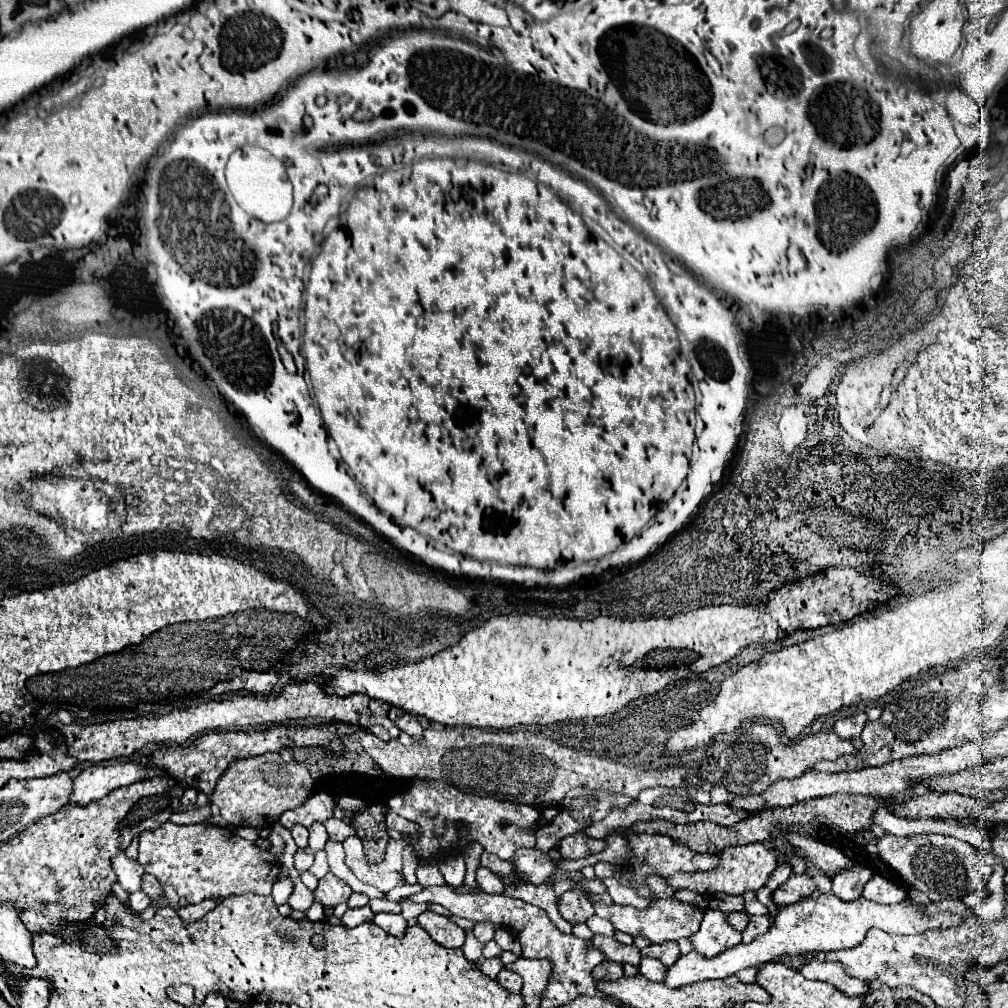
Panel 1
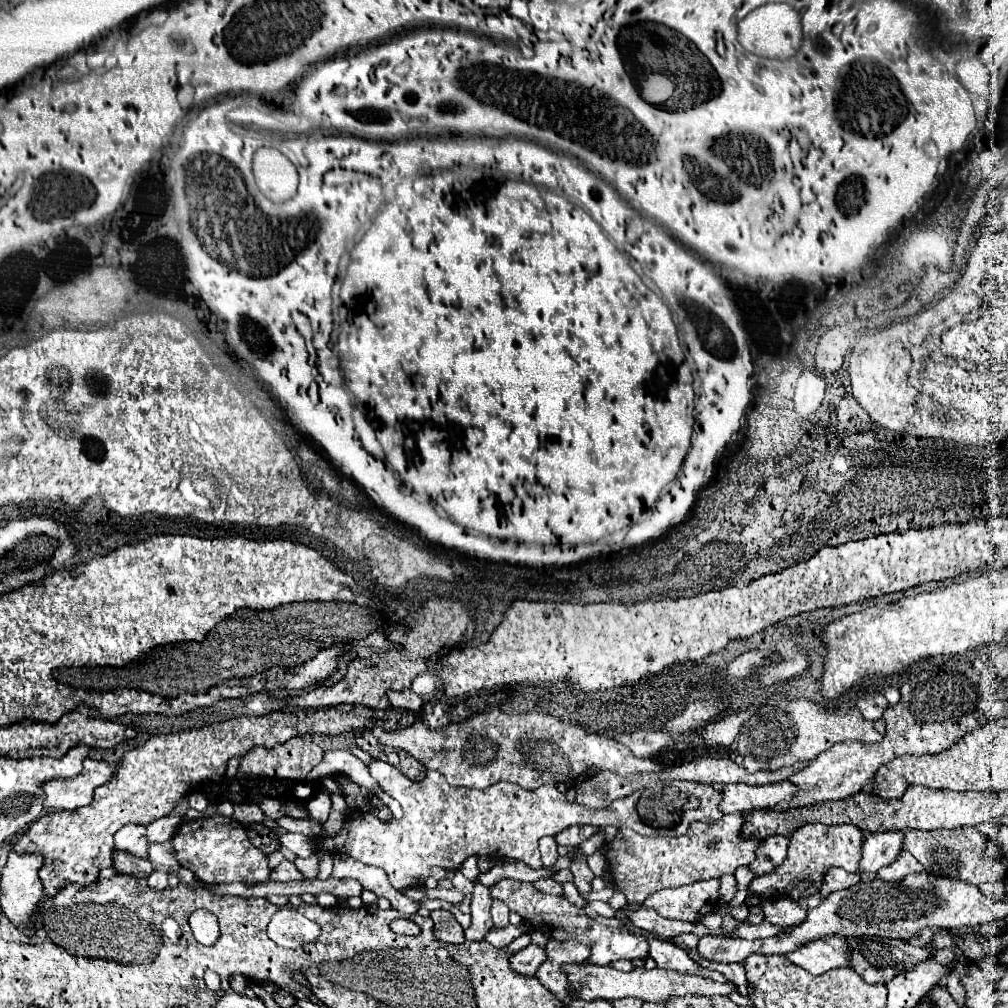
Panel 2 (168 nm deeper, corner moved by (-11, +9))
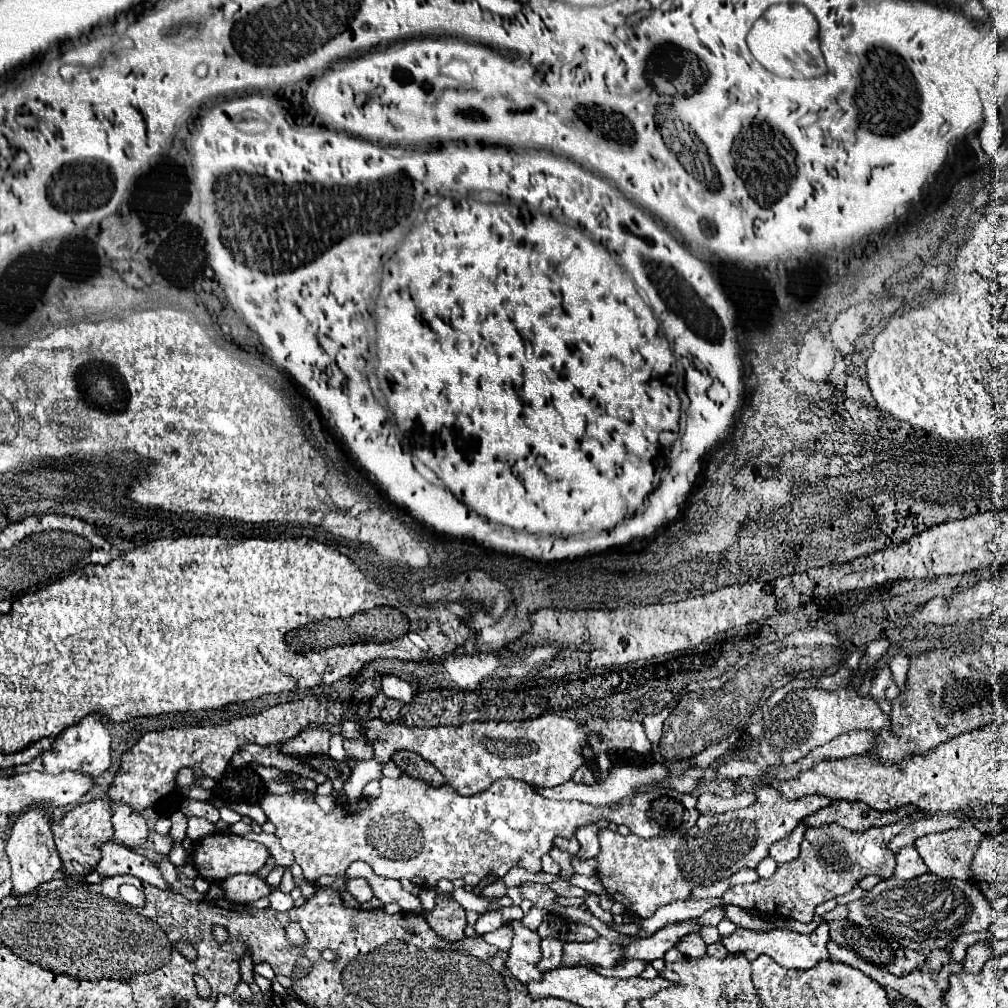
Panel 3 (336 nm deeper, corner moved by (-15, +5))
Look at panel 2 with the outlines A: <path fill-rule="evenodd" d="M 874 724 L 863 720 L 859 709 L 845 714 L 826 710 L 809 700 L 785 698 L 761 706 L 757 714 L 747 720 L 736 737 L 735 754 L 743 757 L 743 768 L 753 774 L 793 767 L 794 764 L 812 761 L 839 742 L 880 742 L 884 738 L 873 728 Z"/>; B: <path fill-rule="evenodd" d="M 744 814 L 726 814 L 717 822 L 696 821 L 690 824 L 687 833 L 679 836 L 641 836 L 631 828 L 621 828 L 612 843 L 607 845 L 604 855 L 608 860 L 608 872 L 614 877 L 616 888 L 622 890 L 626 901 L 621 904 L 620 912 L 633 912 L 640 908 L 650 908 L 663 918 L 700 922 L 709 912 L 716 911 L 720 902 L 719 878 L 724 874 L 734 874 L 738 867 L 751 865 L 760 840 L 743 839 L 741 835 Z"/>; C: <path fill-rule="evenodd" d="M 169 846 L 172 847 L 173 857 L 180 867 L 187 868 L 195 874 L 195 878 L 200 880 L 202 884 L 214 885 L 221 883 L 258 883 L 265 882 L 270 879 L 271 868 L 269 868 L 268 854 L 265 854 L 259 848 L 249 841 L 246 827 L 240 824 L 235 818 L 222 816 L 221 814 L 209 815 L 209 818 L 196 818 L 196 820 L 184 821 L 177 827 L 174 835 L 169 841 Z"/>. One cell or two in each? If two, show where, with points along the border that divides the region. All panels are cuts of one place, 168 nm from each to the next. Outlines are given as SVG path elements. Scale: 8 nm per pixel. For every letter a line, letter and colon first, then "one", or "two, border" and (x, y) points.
A: one
B: two, border (718, 879), (712, 877), (678, 887), (658, 889), (637, 903), (626, 901)
C: one

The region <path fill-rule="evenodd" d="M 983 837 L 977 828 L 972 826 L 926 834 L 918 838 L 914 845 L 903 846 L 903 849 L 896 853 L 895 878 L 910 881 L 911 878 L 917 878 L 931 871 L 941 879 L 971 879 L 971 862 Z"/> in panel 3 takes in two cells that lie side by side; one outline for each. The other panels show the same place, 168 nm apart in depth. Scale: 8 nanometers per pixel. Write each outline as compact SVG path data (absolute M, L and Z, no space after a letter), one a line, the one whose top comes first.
M972 826L926 834L914 842L932 874L941 879L972 878L971 862L983 834Z
M915 845L903 846L903 849L896 853L895 878L910 881L911 878L917 878L928 872L930 872L929 867L917 853Z

